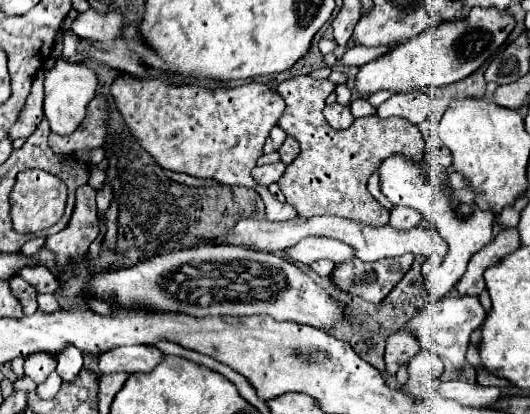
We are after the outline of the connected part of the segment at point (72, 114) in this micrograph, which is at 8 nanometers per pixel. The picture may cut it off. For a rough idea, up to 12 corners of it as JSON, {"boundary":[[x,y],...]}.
{"boundary":[[57,60],[45,78],[45,118],[71,134],[85,118],[97,74]]}

